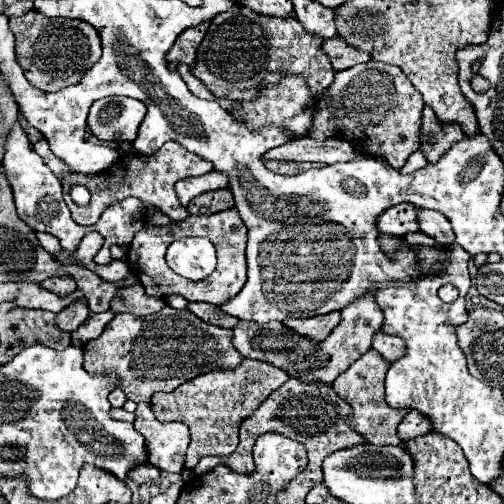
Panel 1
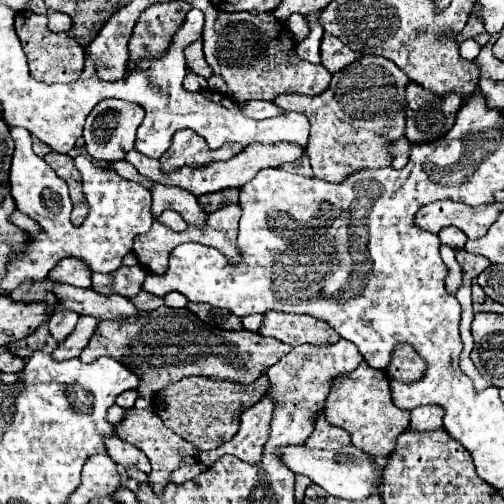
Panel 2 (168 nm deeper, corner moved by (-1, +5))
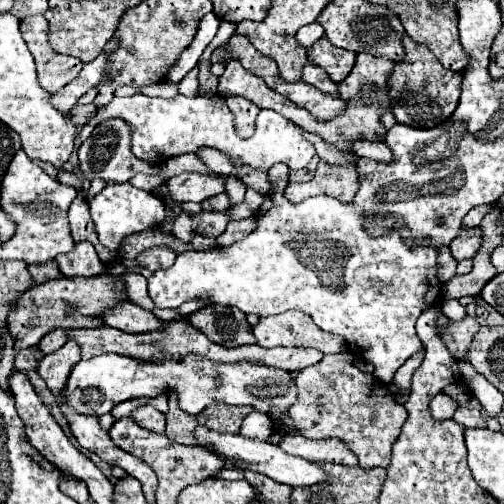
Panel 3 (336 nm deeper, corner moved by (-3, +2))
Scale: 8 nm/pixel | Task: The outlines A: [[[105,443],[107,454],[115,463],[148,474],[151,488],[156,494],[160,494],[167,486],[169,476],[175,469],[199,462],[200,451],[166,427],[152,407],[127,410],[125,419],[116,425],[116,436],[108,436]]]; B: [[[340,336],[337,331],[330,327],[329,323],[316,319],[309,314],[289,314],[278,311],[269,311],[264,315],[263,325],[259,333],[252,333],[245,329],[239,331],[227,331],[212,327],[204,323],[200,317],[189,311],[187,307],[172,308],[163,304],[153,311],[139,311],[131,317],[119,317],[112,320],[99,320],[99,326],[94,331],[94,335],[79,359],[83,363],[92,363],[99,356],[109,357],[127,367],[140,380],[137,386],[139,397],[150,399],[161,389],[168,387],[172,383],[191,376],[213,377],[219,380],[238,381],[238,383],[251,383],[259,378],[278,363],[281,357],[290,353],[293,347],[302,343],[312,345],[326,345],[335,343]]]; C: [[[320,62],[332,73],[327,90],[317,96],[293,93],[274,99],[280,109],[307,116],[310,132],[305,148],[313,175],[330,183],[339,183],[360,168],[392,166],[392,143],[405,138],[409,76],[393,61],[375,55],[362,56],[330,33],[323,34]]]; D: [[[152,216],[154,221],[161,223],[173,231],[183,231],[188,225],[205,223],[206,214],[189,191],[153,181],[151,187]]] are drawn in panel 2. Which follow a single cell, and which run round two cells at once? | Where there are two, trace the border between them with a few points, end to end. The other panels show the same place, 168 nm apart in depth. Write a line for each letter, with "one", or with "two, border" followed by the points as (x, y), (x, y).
A: two, border (116, 436), (134, 444), (145, 455), (151, 468), (148, 474)
B: two, border (258, 333), (278, 338), (292, 347)
C: two, border (362, 56), (347, 65), (332, 74)
D: two, border (154, 218), (163, 210), (172, 209), (188, 224)

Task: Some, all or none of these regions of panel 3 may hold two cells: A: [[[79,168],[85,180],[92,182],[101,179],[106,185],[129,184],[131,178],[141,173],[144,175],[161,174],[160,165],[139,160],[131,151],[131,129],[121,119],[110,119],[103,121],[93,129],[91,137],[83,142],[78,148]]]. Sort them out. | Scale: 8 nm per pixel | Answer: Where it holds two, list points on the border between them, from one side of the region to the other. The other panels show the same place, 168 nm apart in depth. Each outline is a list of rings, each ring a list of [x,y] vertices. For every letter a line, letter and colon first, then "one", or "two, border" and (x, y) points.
A: one

